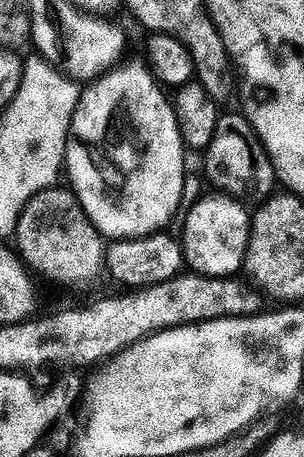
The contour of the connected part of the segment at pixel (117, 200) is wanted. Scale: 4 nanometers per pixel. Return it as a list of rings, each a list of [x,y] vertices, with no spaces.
[[[148,64],[127,65],[123,69],[121,68],[114,68],[105,76],[97,78],[82,92],[81,99],[77,102],[77,110],[73,116],[73,132],[69,134],[69,146],[65,152],[67,181],[68,177],[70,181],[68,181],[68,184],[76,193],[81,206],[85,208],[85,213],[91,219],[93,226],[106,239],[134,239],[160,234],[172,222],[175,211],[179,207],[179,199],[183,195],[183,187],[187,176],[185,172],[185,154],[187,150],[181,142],[181,132],[177,126],[177,116],[170,98],[168,96],[165,98],[166,90],[158,84],[157,78],[150,72]]]

